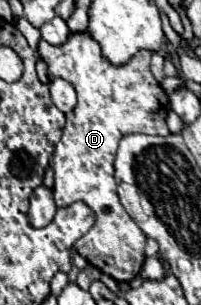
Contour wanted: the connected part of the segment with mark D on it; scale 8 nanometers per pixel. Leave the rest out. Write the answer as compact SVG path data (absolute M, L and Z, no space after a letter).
M88 32L70 34L70 38L62 46L52 46L40 38L36 56L48 64L48 76L64 78L66 82L70 82L74 86L74 90L78 94L78 104L74 106L72 112L66 114L64 134L62 134L60 142L56 144L54 156L50 160L50 166L54 168L54 188L52 190L54 190L56 206L66 206L76 200L82 200L94 210L96 224L74 246L76 246L78 254L82 258L86 258L92 266L96 266L100 272L112 276L118 282L130 282L142 268L146 236L120 204L120 198L116 194L116 182L114 182L114 156L116 156L120 138L126 134L144 132L144 134L166 136L170 132L166 126L166 114L168 114L168 106L170 106L168 94L162 90L162 86L150 72L150 52L136 52L126 64L116 66L116 64L110 64L102 56L102 48L98 48L98 42Z

